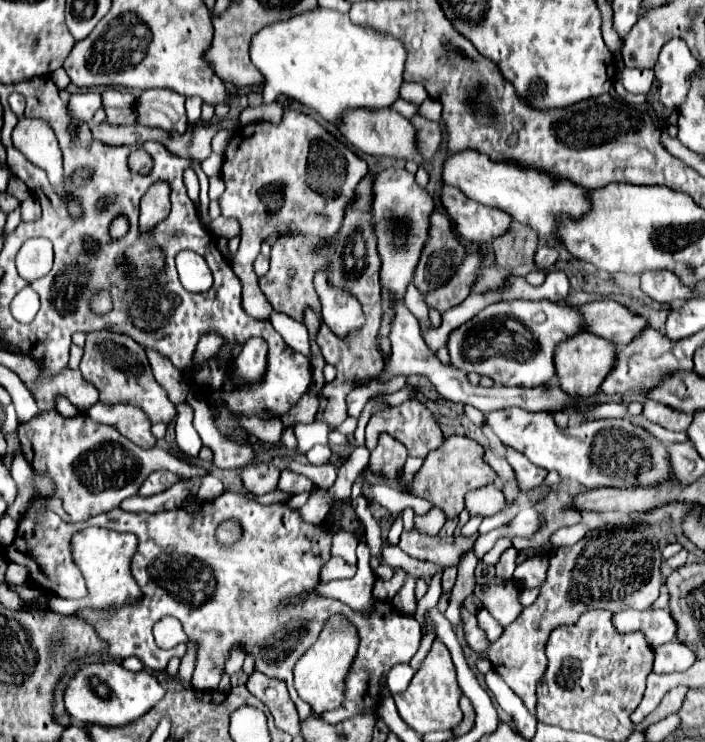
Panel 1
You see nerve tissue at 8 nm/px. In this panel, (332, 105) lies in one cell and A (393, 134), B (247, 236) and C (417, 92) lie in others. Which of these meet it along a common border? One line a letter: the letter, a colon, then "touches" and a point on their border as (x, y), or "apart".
A: touches (360, 108)
B: touches (284, 95)
C: touches (399, 90)

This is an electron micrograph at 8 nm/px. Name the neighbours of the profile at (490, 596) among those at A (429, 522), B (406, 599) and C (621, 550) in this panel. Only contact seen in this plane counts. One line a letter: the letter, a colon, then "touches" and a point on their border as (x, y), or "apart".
A: apart
B: apart
C: touches (516, 619)

